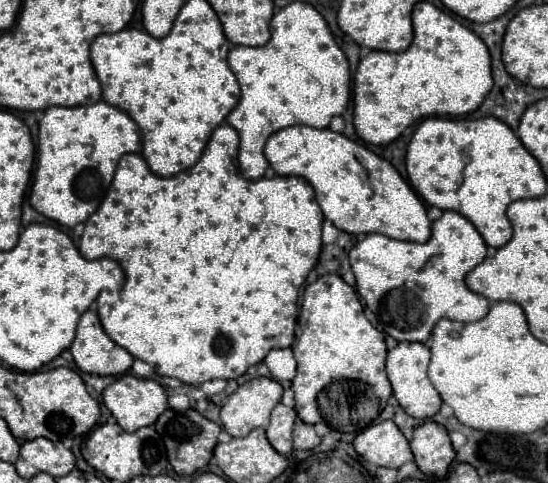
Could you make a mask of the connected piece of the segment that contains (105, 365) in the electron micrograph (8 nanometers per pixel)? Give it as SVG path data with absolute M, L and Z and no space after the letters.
M94 309L82 311L70 351L76 365L88 373L116 375L134 363L134 357L104 333Z

